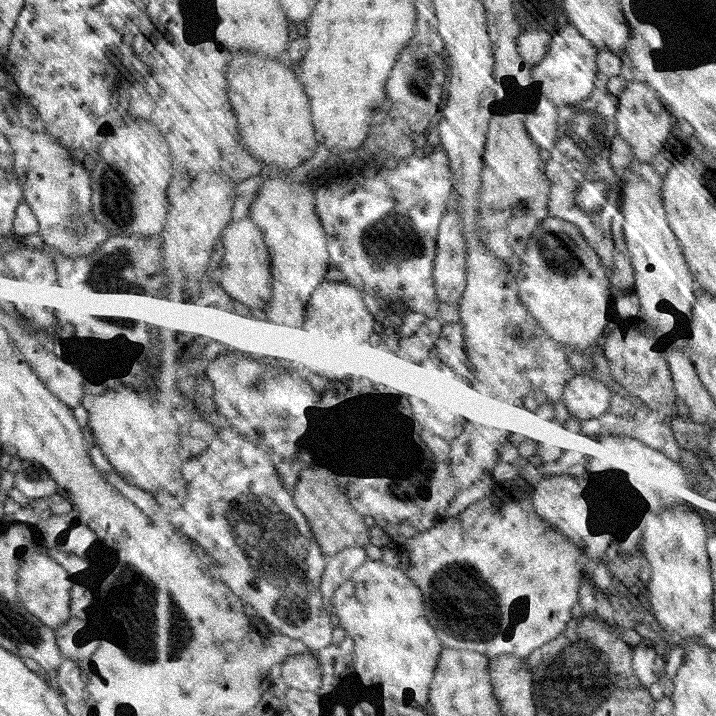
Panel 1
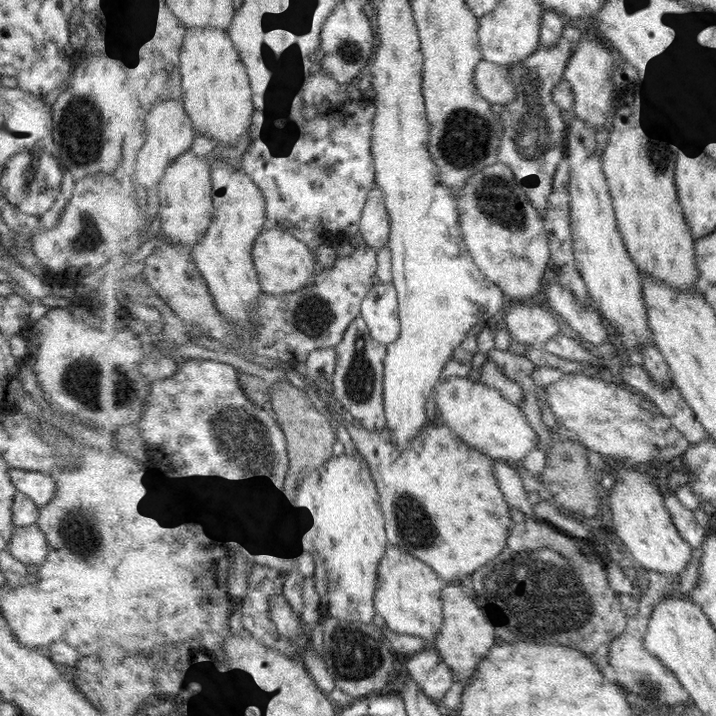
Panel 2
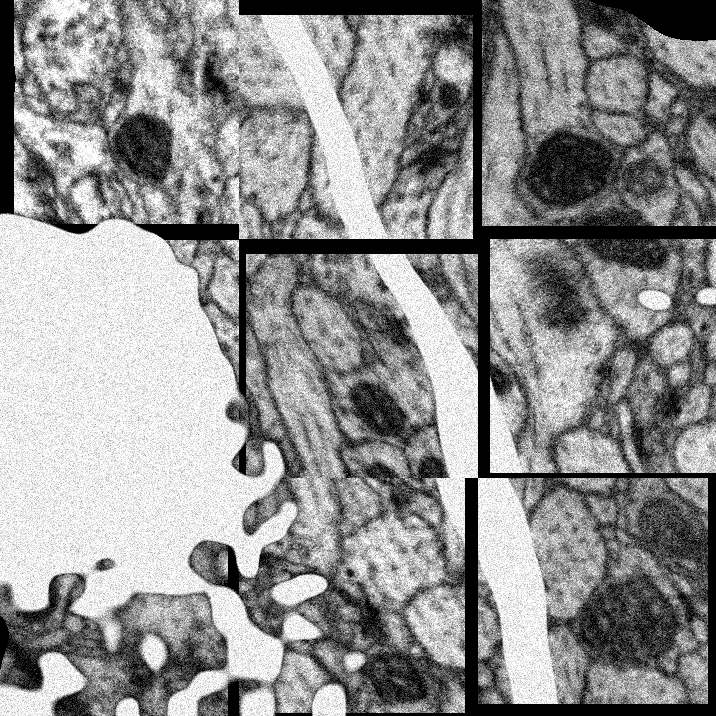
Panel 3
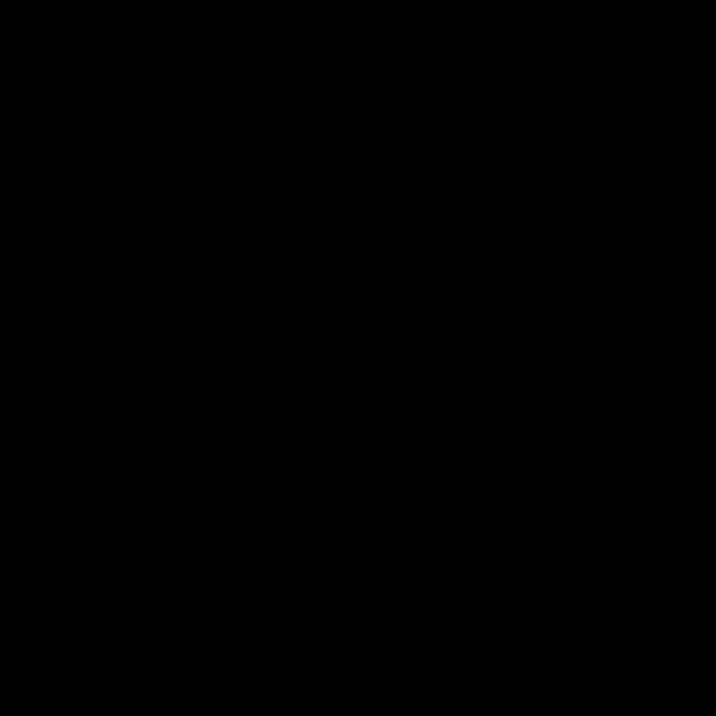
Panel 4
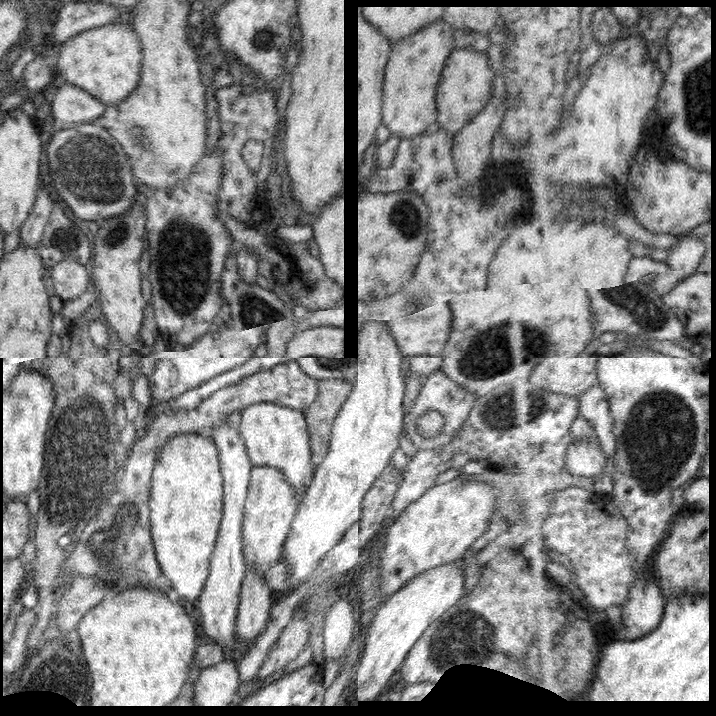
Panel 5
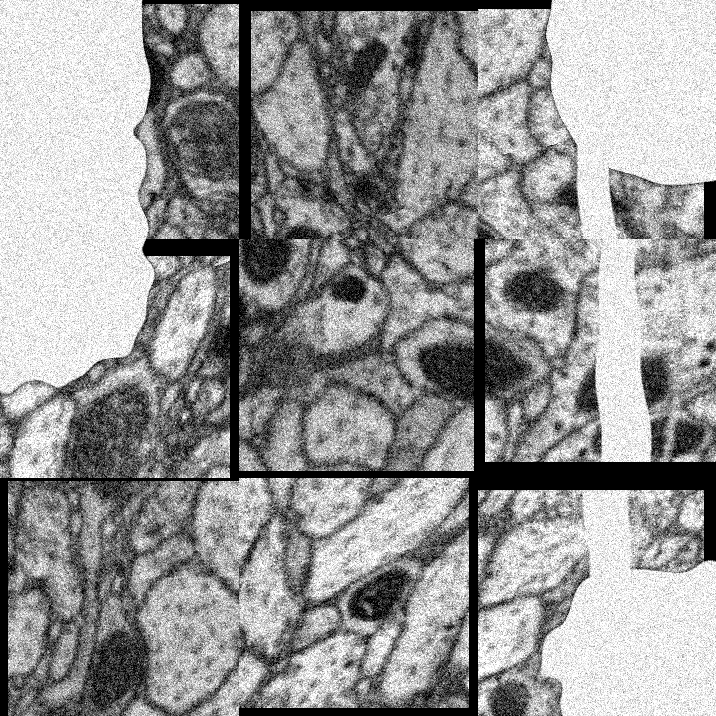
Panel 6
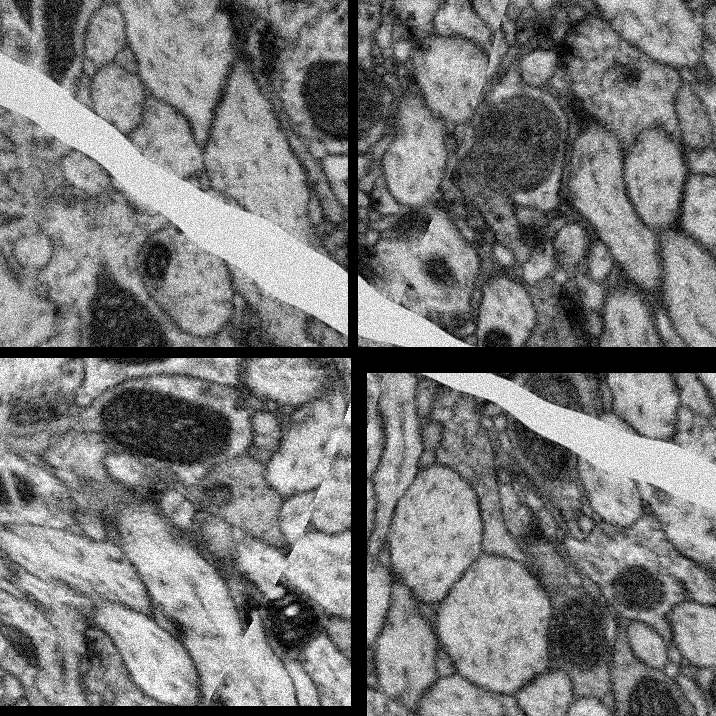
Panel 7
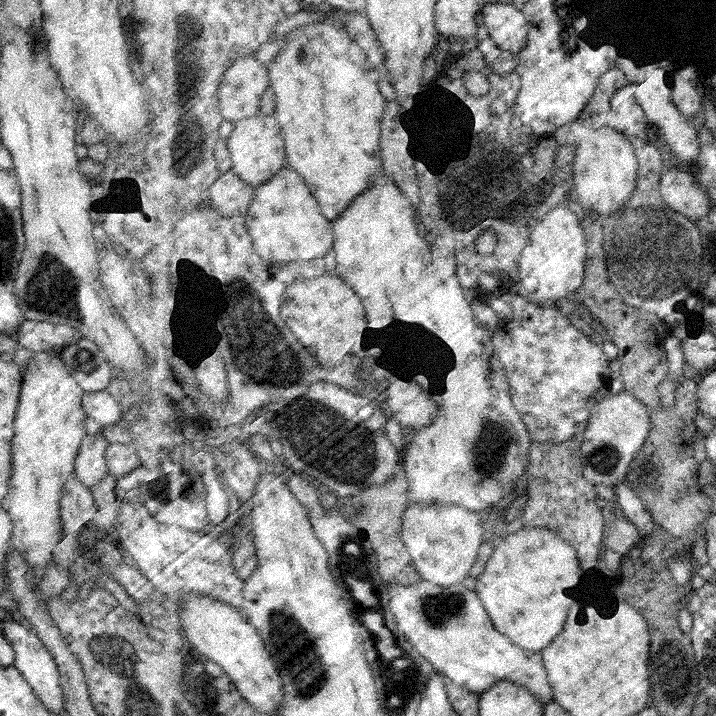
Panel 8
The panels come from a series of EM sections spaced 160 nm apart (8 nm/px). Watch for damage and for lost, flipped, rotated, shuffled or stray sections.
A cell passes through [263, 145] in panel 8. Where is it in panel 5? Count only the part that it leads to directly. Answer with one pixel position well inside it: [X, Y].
[463, 85]

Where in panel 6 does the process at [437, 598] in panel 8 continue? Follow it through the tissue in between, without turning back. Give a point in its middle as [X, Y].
[390, 527]

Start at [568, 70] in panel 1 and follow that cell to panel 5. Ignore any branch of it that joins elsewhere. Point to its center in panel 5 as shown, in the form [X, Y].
[100, 62]

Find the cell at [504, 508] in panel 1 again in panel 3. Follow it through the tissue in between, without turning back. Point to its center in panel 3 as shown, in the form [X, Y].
[563, 557]

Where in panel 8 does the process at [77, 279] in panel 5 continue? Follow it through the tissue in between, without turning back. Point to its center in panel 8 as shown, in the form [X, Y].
[702, 350]

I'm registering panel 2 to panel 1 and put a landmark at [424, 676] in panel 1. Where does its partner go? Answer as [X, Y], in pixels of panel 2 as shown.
[376, 590]

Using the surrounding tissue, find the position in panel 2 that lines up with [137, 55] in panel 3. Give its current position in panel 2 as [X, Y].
[85, 18]

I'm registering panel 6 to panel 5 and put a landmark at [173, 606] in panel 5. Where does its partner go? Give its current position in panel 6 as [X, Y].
[227, 601]

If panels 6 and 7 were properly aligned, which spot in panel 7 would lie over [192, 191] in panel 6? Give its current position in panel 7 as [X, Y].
[535, 195]

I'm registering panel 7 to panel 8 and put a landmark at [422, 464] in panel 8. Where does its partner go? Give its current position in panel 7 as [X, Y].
[288, 442]

